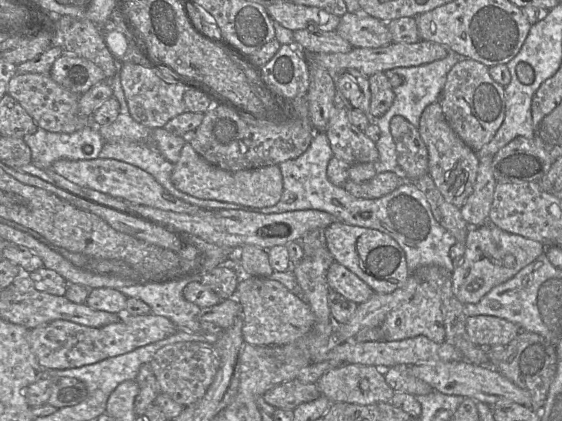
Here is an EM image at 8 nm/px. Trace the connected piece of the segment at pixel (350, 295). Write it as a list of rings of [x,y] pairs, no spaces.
[[[336,261],[328,269],[327,282],[331,291],[356,304],[364,303],[374,293],[371,287],[357,275]]]

